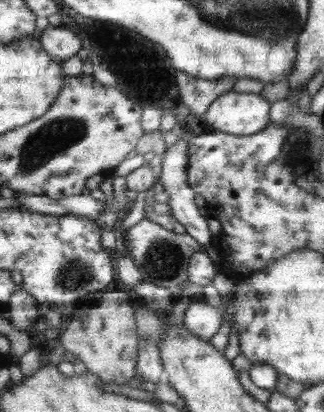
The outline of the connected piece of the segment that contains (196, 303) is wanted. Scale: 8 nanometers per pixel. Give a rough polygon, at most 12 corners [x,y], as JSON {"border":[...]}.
{"border":[[197,298],[185,310],[184,327],[208,341],[223,315]]}

